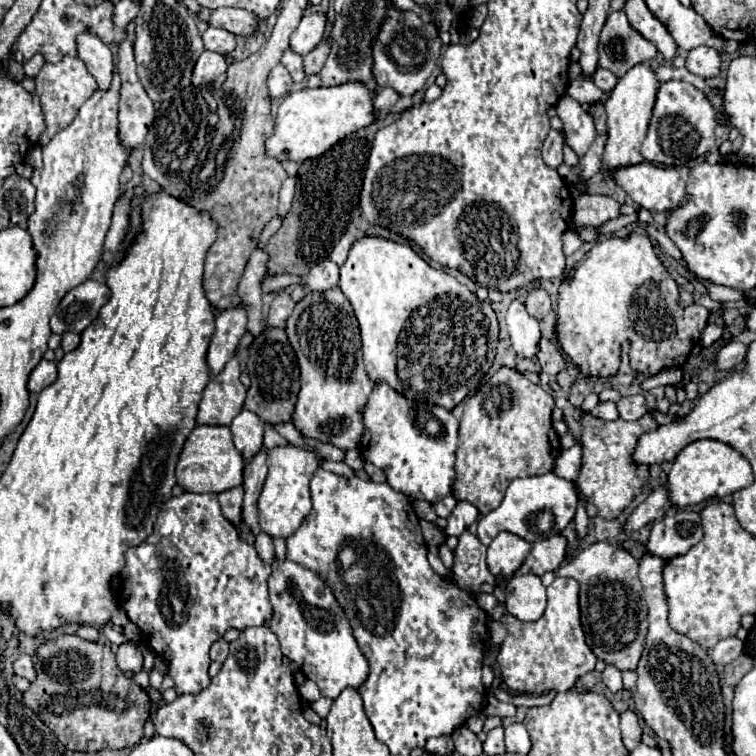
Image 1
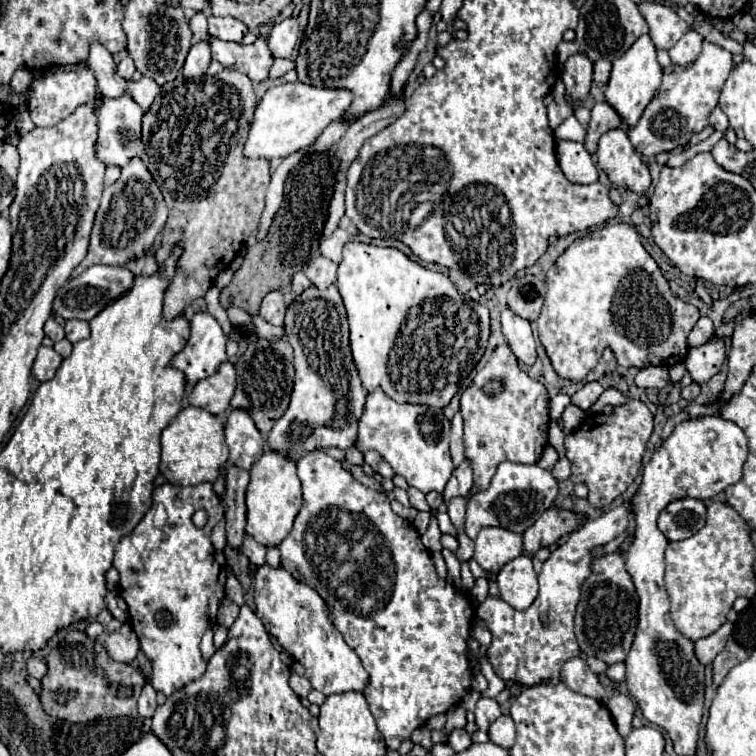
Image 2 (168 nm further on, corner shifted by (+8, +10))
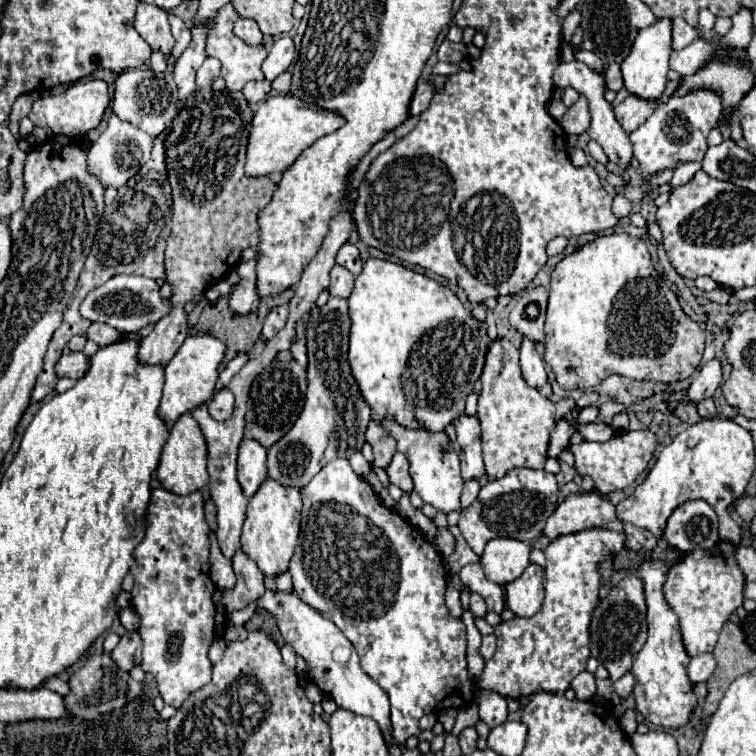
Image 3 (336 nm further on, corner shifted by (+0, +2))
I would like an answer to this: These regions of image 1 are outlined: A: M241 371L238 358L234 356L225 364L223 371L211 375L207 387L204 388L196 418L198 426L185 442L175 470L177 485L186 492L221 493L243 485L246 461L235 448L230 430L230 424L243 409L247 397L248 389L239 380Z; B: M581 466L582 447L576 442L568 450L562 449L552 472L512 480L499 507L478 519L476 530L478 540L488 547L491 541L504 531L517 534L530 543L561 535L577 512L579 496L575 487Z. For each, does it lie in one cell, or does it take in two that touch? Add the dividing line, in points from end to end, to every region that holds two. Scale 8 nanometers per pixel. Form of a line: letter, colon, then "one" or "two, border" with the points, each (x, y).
A: two, border (198, 425), (227, 425), (229, 427)
B: two, border (552, 470), (561, 477), (576, 482)

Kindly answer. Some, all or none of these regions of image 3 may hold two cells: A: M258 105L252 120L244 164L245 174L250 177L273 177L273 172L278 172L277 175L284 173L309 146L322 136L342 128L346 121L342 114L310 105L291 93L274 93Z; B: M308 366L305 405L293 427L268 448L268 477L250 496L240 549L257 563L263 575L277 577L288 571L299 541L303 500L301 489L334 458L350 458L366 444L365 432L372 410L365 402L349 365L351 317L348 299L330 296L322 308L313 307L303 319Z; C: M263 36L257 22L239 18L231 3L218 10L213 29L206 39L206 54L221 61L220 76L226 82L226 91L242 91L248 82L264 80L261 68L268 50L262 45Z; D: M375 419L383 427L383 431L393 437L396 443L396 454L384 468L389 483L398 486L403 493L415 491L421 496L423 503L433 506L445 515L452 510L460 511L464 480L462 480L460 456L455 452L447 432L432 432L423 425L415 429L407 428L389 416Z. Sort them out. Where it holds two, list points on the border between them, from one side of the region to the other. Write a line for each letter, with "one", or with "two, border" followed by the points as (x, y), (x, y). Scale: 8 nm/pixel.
A: one
B: two, border (268, 477), (272, 477), (284, 485), (296, 486), (300, 489)
C: two, border (239, 18), (233, 24), (232, 31), (247, 43), (261, 45)
D: two, border (396, 452), (402, 453), (408, 463), (408, 473), (412, 480), (413, 490)

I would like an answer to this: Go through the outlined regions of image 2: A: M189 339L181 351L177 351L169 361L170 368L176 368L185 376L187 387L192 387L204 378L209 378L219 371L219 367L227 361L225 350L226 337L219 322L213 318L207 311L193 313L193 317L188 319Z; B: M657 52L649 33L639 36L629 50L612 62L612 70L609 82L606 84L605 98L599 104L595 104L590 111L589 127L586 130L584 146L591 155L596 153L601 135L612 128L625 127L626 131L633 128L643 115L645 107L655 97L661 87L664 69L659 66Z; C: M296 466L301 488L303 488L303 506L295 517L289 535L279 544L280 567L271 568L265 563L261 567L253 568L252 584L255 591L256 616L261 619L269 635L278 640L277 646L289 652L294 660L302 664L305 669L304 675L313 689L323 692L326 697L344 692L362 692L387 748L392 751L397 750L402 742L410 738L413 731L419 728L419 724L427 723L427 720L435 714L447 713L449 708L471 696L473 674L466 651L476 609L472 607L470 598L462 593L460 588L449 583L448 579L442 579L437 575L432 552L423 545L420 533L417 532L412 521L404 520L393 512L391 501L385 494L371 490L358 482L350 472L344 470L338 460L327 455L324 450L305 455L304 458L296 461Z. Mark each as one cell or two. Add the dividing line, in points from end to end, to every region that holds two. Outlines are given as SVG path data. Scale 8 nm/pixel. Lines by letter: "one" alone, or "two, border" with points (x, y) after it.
A: one
B: two, border (606, 100), (618, 113), (623, 125)
C: two, border (280, 567), (307, 584), (324, 602), (332, 624), (368, 674), (362, 692)

